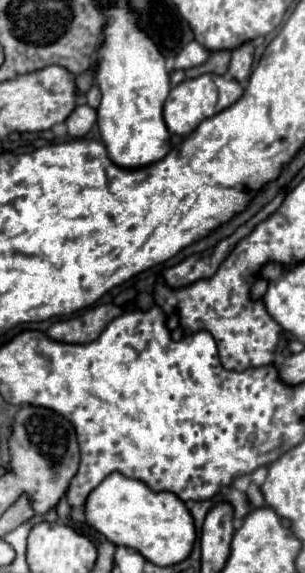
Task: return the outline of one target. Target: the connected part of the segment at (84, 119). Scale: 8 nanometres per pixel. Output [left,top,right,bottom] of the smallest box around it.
[66,104,96,138]

